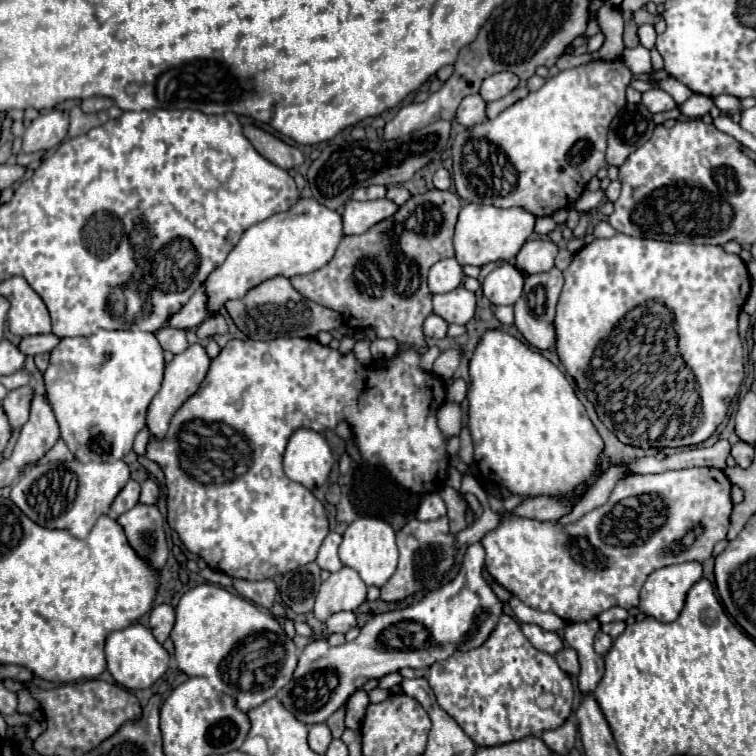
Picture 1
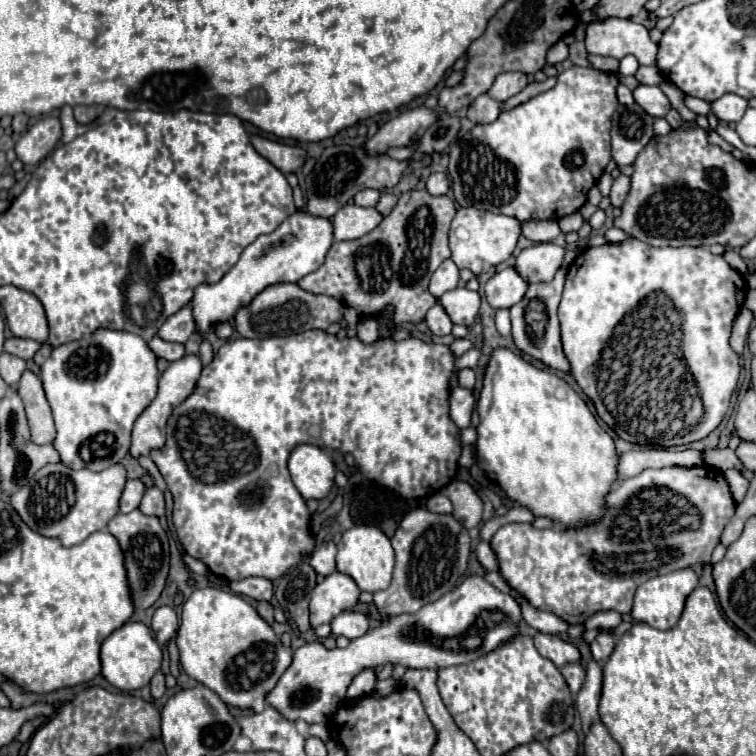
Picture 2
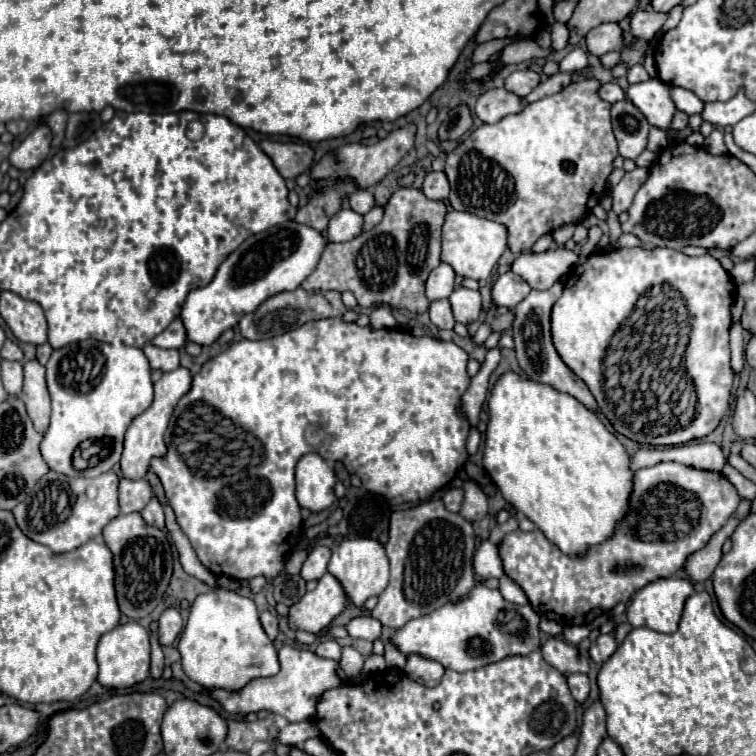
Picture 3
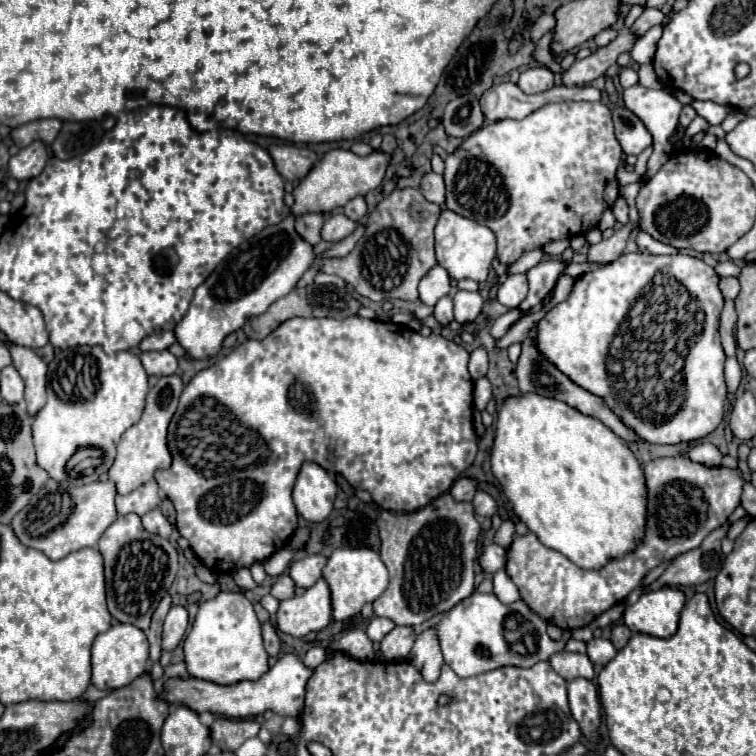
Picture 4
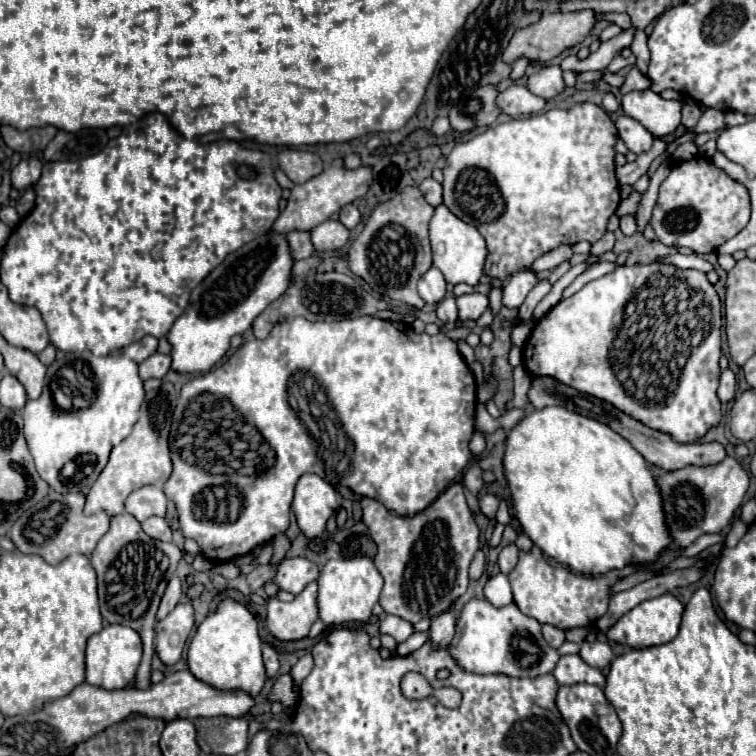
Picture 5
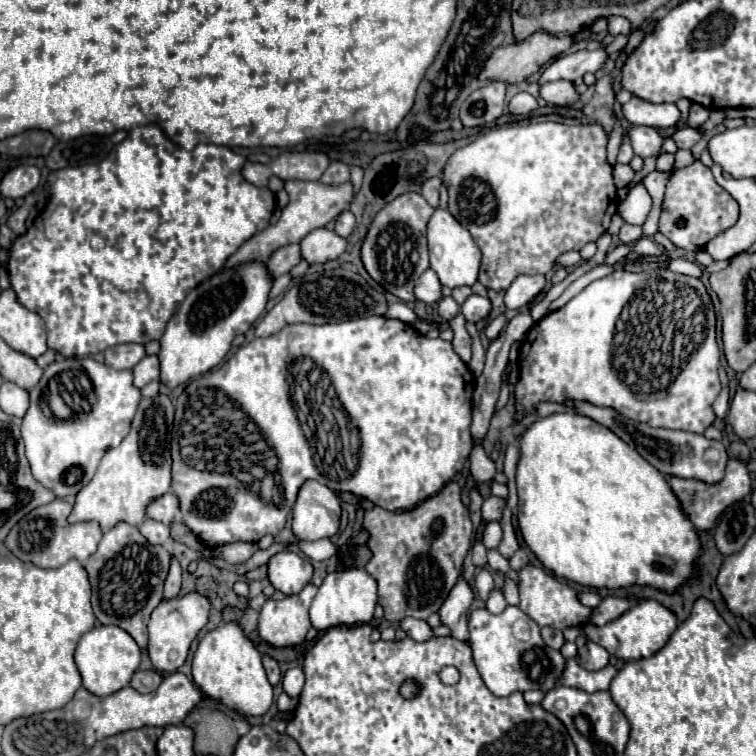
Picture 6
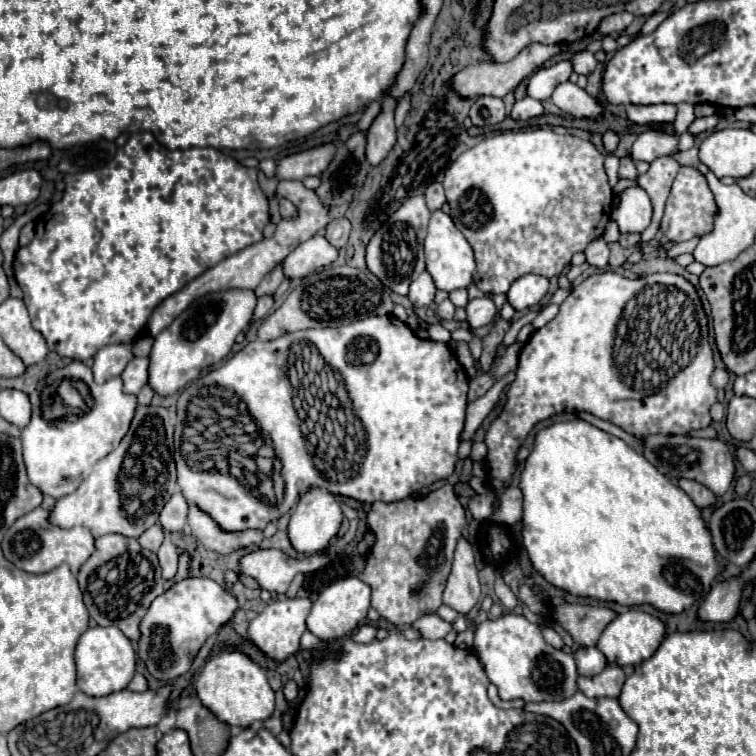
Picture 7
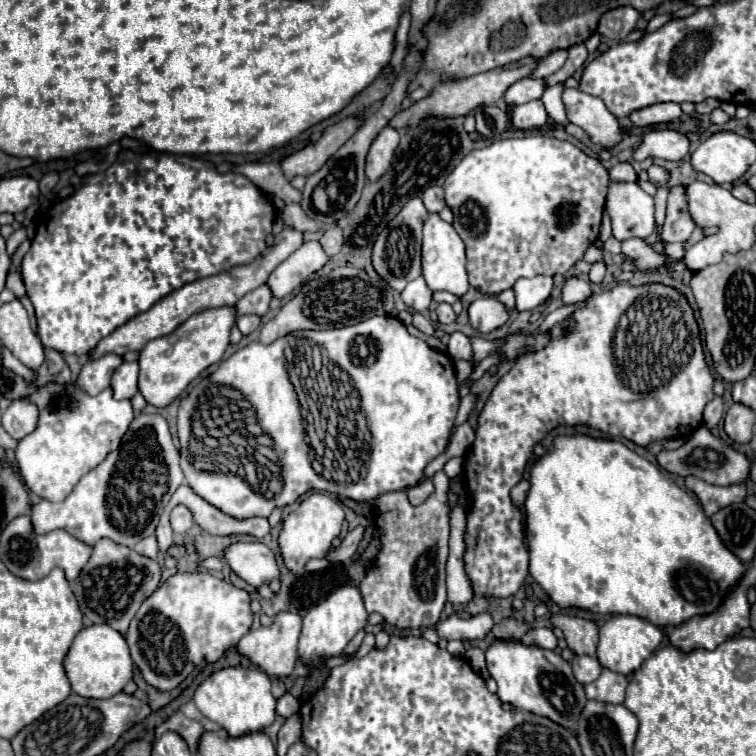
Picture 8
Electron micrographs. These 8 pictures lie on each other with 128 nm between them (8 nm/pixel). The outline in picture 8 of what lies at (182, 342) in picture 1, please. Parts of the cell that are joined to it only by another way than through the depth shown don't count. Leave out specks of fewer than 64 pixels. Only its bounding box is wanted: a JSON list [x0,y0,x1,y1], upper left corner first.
[112,362,138,400]

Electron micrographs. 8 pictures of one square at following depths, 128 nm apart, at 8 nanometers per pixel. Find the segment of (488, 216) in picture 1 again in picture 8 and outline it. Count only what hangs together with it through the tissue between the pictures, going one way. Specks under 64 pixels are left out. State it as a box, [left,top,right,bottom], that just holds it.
[422,214,468,296]

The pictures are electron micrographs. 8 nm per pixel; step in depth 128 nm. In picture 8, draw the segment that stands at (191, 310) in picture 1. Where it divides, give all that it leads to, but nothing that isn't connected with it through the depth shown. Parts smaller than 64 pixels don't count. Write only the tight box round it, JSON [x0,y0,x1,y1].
[76,354,124,396]

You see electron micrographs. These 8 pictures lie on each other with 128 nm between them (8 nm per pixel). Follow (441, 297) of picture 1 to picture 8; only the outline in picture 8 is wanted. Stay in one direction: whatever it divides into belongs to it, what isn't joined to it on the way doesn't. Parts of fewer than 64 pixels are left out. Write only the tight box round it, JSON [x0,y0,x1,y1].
[468,296,510,332]

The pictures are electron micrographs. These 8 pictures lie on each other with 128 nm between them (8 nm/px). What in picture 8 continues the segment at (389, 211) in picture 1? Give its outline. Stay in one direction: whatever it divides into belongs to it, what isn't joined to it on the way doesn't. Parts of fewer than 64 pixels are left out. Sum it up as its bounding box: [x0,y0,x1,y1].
[268,242,328,298]

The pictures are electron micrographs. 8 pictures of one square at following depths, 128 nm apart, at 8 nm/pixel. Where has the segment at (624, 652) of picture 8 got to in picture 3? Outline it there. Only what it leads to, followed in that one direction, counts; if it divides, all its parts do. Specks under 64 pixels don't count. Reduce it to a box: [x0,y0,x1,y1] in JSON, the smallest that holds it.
[628,578,694,634]

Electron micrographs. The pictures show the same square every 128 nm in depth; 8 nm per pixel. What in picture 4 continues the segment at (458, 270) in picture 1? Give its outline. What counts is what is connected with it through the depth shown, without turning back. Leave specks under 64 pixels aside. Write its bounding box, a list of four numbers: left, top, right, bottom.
[420,266,450,306]

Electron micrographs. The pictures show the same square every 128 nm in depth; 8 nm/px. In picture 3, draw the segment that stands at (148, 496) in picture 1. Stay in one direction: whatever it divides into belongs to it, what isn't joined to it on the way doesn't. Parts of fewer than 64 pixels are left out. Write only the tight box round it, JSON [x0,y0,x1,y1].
[140,496,164,528]

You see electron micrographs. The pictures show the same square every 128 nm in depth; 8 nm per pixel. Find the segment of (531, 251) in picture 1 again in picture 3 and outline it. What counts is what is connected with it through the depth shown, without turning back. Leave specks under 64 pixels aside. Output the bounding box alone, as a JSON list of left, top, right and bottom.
[512,246,578,290]

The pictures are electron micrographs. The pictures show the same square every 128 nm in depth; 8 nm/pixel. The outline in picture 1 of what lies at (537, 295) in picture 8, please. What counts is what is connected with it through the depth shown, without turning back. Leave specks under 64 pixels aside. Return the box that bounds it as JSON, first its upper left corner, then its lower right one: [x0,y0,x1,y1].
[482,262,524,304]

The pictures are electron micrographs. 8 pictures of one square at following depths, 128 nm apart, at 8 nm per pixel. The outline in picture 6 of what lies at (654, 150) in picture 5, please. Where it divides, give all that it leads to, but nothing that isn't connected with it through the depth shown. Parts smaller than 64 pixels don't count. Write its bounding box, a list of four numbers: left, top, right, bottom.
[614,128,700,188]

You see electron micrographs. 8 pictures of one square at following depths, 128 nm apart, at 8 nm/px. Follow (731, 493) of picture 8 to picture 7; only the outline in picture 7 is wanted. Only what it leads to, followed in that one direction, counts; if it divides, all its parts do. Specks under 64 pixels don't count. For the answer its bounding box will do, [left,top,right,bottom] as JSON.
[678,480,716,510]

